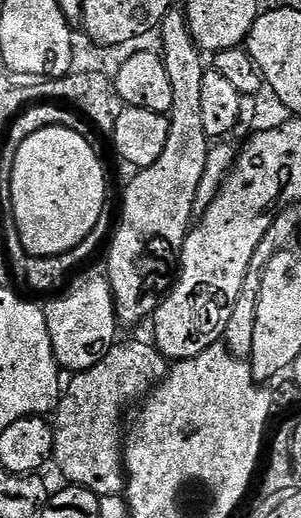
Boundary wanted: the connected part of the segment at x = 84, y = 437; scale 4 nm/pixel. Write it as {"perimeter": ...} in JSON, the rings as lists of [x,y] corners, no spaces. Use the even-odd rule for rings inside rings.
{"perimeter":[[[151,342],[124,343],[116,346],[85,371],[75,372],[67,380],[51,420],[54,433],[52,459],[54,467],[65,475],[69,484],[85,487],[95,495],[124,495],[126,476],[122,458],[120,418],[132,402],[143,400],[168,373],[170,363]]]}

